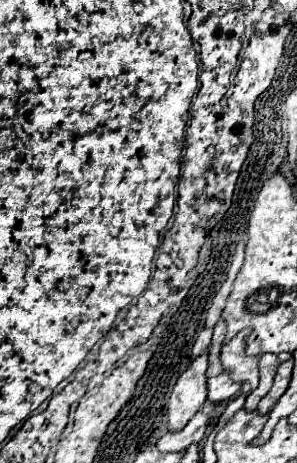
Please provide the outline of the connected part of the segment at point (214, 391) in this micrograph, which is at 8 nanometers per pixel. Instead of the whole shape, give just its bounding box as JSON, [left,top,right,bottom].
[208,372,240,404]

